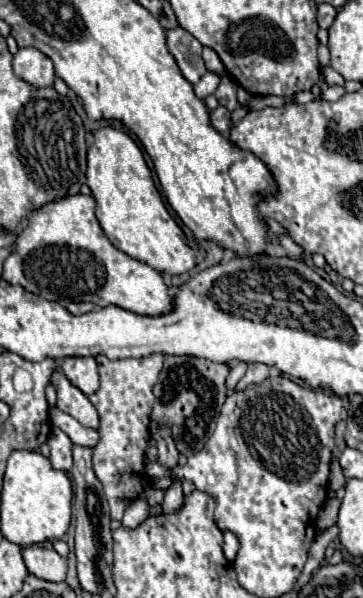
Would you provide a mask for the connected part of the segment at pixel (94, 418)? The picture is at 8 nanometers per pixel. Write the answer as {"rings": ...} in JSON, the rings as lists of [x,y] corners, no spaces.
{"rings":[[[55,372],[51,376],[51,384],[55,384],[55,388],[57,388],[57,408],[59,410],[71,414],[83,426],[99,430],[99,414],[97,414],[95,406],[91,406],[89,398],[79,388],[75,388],[63,376],[63,372]]]}

